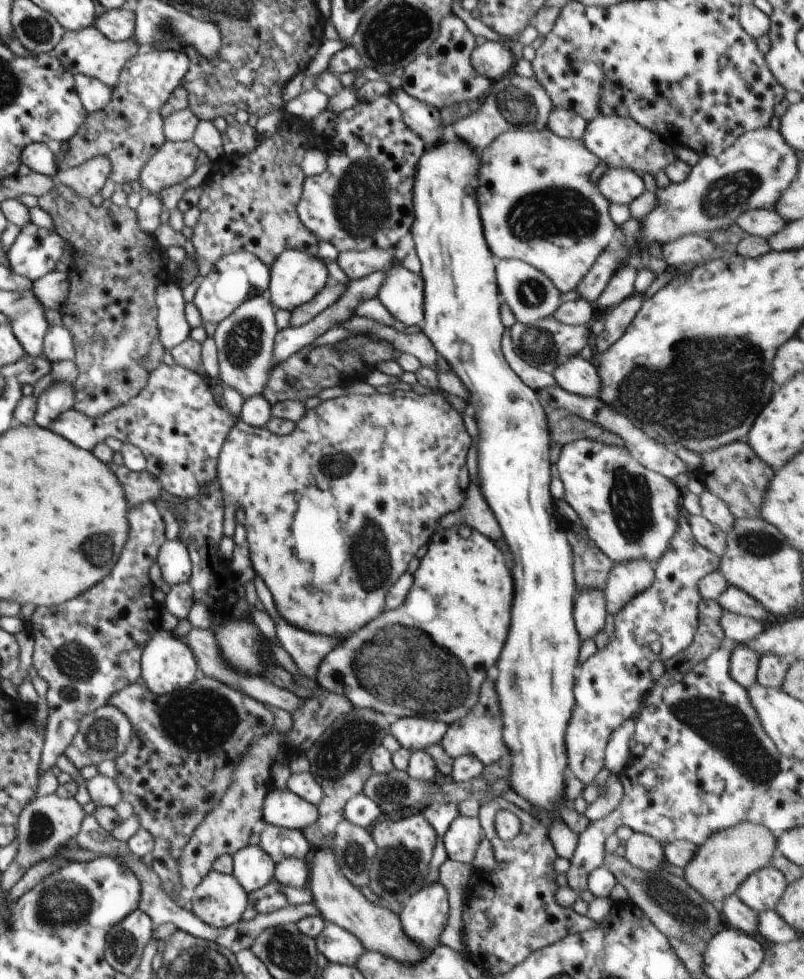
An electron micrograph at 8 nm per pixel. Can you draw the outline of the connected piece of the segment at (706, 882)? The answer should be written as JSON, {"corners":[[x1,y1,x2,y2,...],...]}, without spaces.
{"corners":[[741,823,740,825,713,833,704,844,697,846,694,858,684,866,683,879,708,900,719,911,723,900,739,890,744,880,771,865,776,852,776,837,762,824]]}

